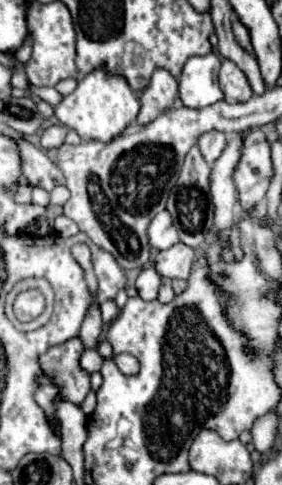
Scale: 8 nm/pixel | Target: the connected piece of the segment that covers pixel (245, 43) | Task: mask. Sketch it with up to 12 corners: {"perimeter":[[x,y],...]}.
{"perimeter":[[235,17],[233,35],[245,51],[253,51],[247,27]]}

